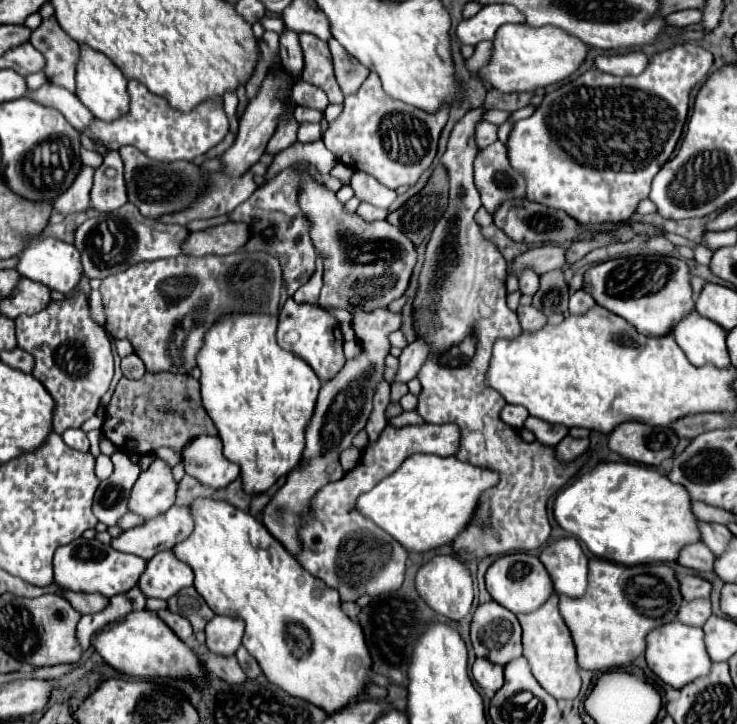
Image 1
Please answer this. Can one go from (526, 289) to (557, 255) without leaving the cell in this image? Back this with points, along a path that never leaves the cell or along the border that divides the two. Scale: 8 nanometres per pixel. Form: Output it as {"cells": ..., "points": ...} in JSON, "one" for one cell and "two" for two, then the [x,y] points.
{"cells":"two","points":[[518,278],[523,274],[523,271],[525,271],[525,269],[532,269],[538,276],[540,276]]}

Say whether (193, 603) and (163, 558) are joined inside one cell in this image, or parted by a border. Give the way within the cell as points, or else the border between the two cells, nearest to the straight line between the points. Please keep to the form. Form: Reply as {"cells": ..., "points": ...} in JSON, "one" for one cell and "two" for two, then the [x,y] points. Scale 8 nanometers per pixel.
{"cells":"two","points":[[167,600],[171,597],[174,597],[179,591],[181,591],[181,589],[194,586]]}

